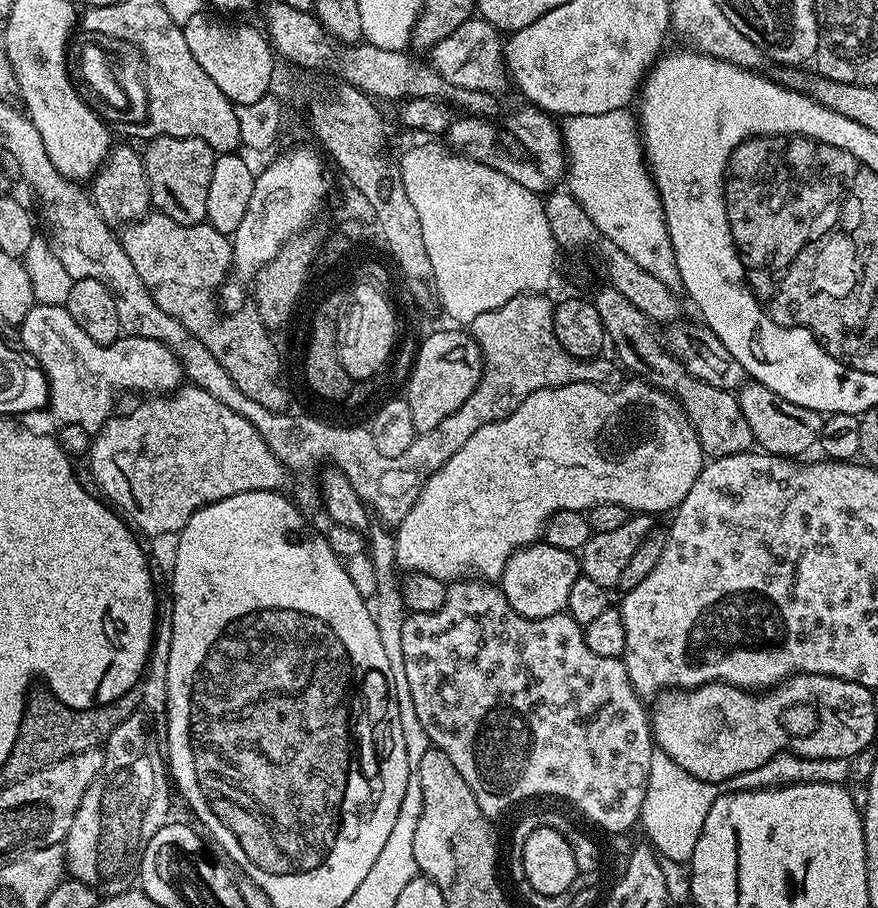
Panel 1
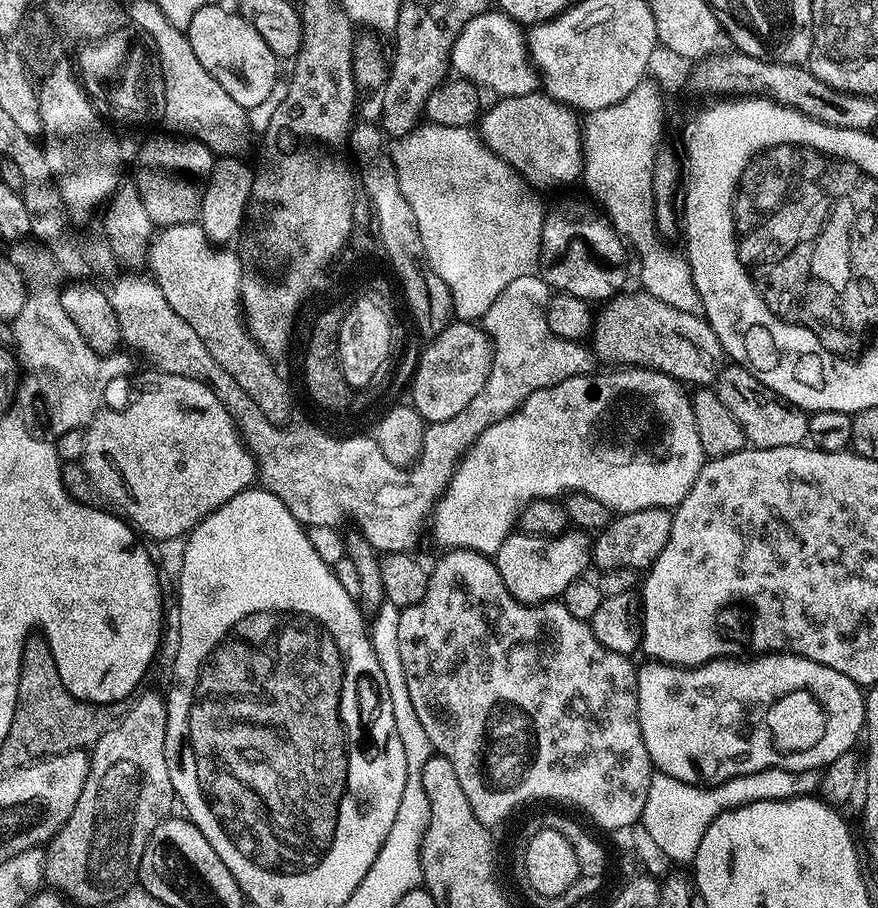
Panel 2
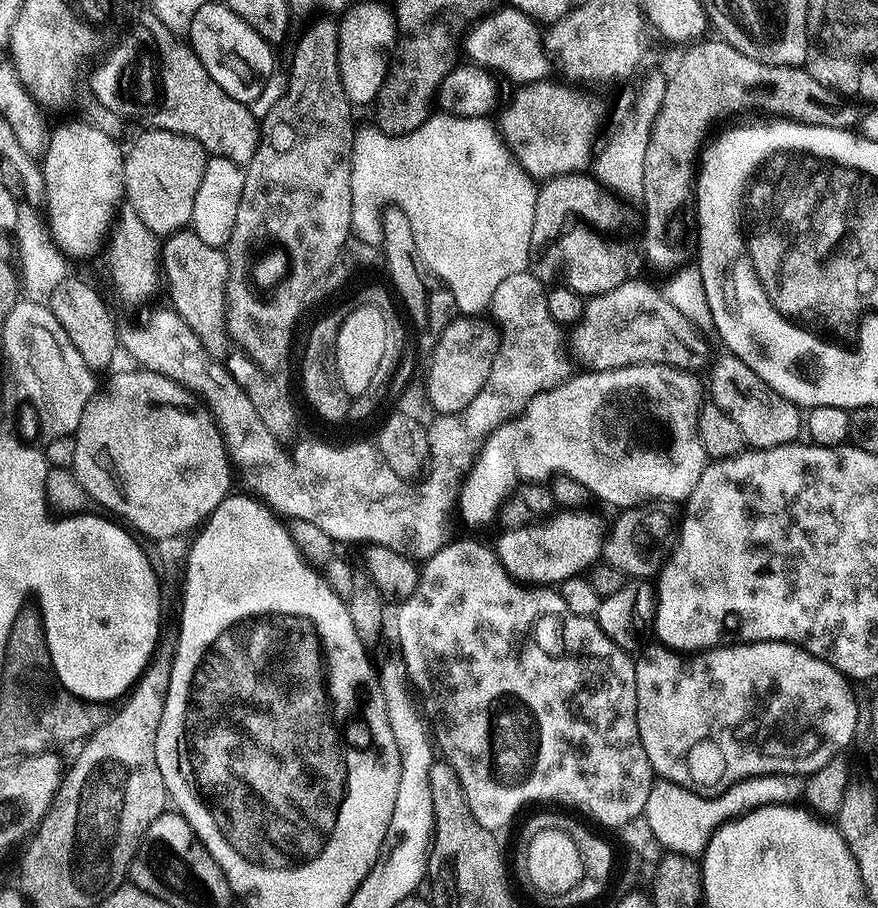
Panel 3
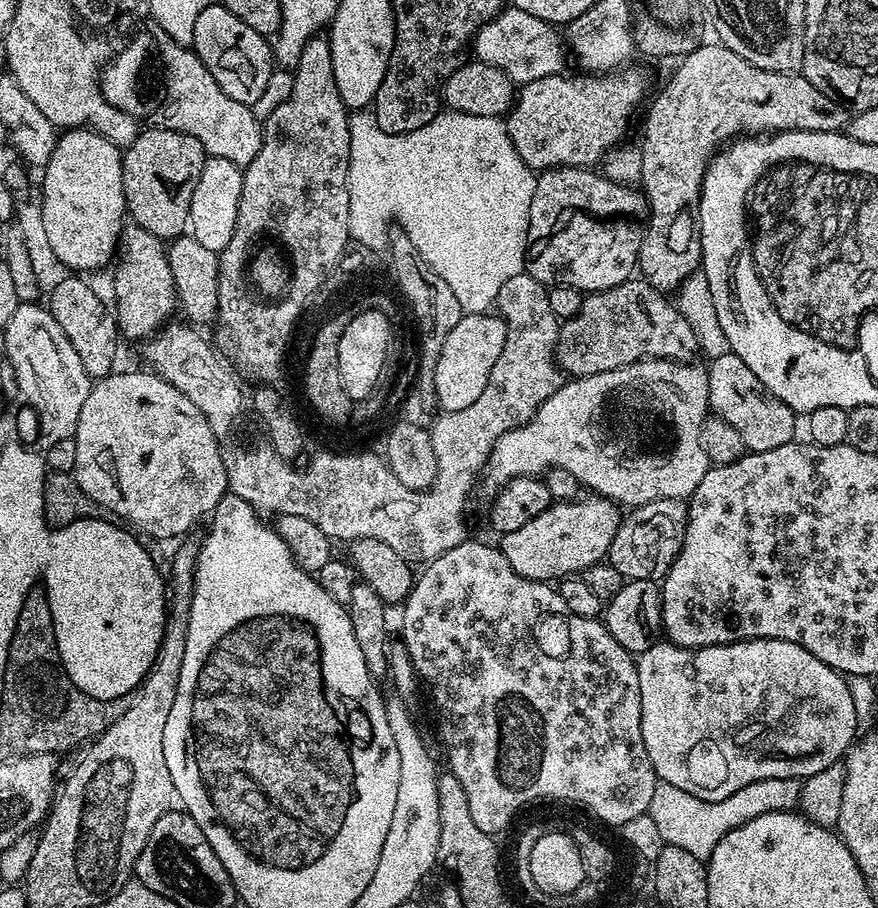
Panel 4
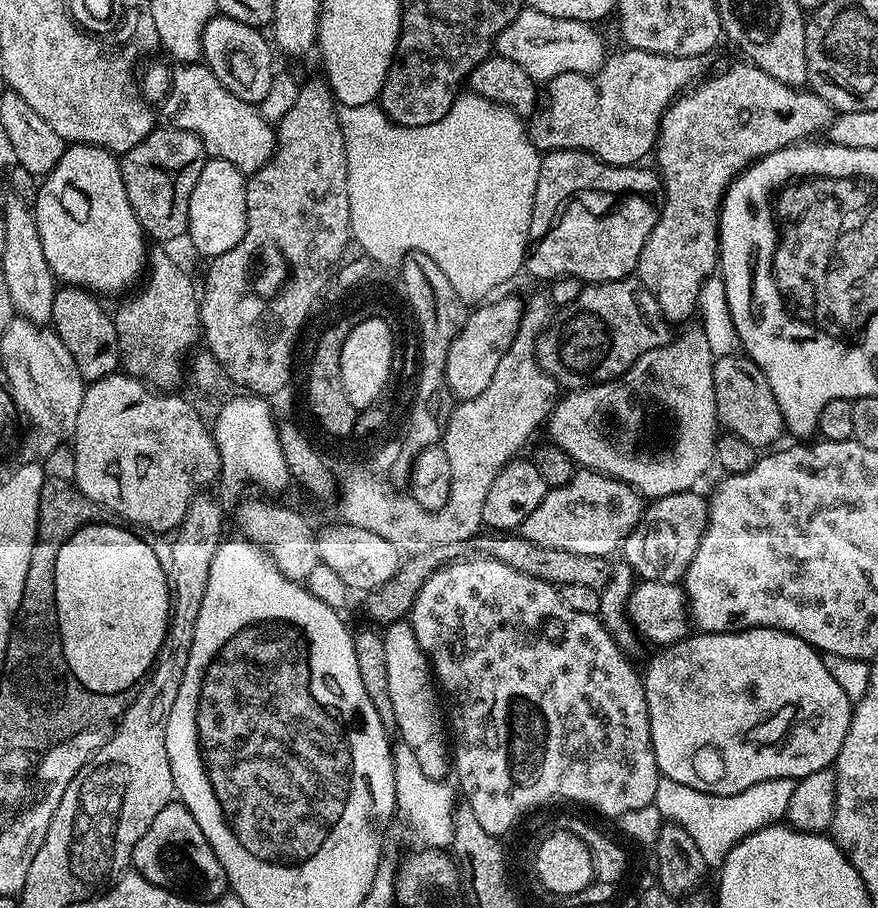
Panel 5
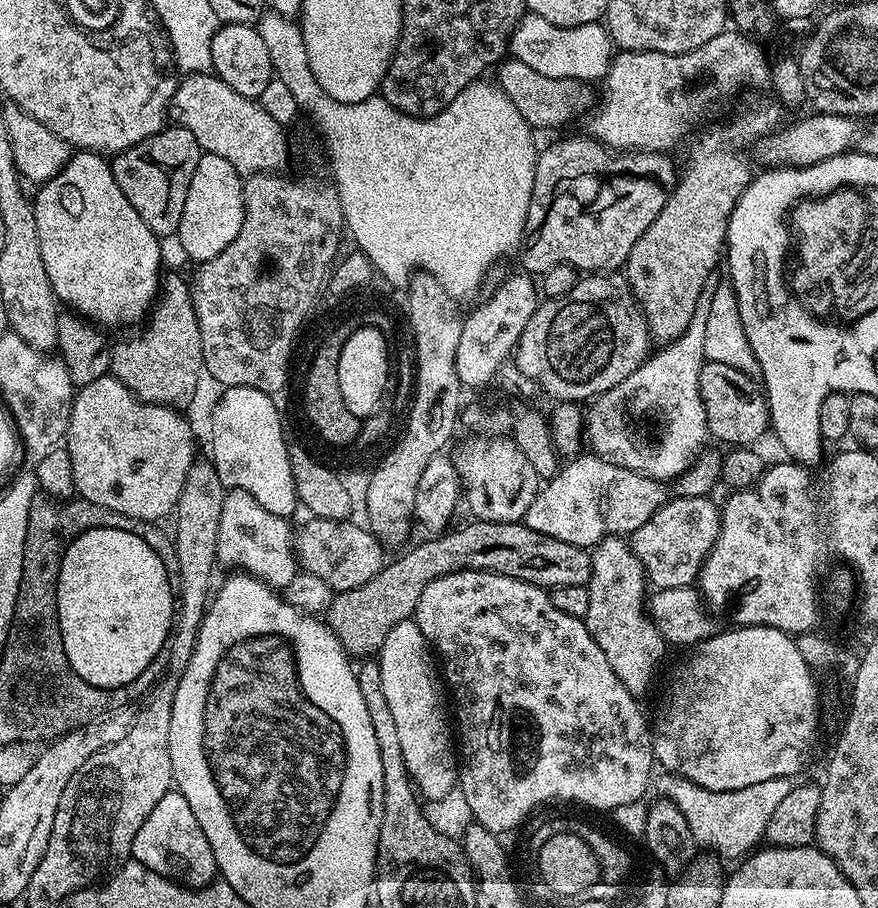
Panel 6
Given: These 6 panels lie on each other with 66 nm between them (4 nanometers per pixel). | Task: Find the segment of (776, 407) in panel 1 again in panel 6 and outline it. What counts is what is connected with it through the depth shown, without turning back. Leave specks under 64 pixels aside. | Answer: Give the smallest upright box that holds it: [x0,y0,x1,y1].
[698,360,769,446]

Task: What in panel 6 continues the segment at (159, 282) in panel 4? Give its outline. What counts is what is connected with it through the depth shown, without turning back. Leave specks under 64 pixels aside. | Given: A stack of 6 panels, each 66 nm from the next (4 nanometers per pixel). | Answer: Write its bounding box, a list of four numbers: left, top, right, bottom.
[111,277,204,410]

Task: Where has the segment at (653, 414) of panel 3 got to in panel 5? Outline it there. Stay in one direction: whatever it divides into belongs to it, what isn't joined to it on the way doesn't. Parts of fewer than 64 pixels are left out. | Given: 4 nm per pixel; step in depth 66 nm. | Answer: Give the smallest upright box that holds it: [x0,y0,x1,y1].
[546,326,718,498]

